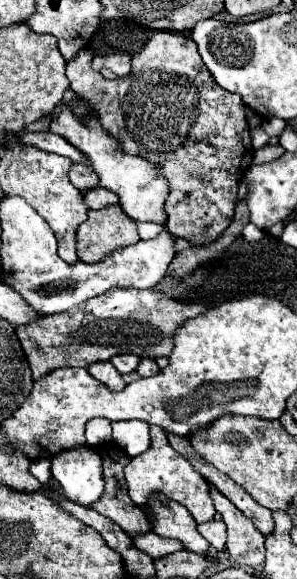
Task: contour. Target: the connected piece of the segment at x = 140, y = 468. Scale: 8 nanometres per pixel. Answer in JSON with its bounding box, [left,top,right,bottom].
[125,428,215,526]

